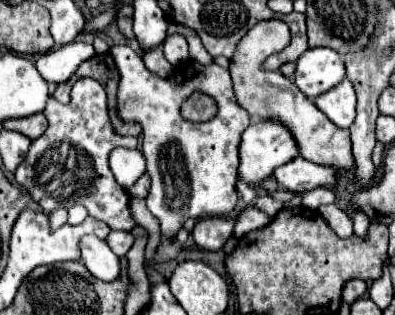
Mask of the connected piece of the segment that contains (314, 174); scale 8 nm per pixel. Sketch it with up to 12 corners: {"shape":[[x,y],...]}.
{"shape":[[301,156],[273,172],[291,192],[331,186],[337,172]]}

